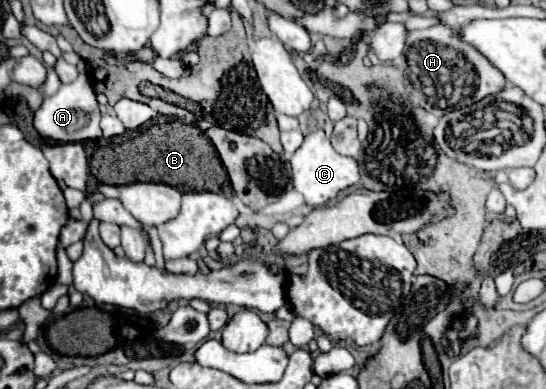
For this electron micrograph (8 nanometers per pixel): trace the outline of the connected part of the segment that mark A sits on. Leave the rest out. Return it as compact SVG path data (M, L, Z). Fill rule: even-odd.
M80 75L74 83L62 85L58 89L58 93L54 93L52 97L44 97L42 105L34 111L32 123L34 123L34 129L42 141L74 143L74 141L98 139L102 135L102 131L100 131L100 109L98 109L98 101L96 101L90 79L86 75Z

